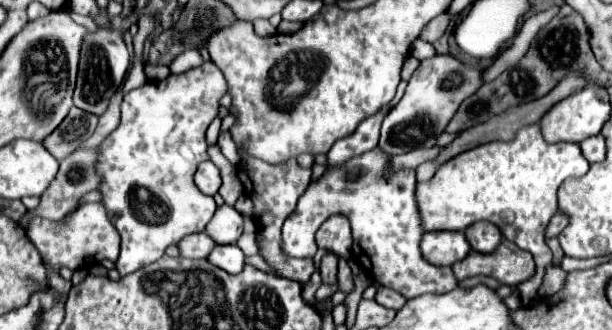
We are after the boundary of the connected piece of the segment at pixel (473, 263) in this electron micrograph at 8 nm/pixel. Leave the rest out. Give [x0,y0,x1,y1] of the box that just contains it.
[452,240,534,286]

